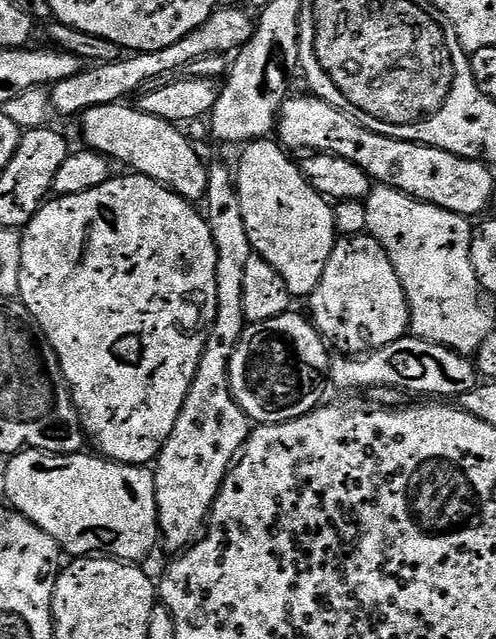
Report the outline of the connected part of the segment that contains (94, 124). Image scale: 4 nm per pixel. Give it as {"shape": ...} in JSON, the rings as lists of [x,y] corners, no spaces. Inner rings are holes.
{"shape":[[[120,102],[109,106],[93,106],[81,117],[86,147],[99,152],[116,165],[128,164],[132,173],[147,176],[153,182],[177,193],[183,200],[202,201],[207,189],[208,165],[203,165],[199,152],[187,141],[186,131],[153,114],[145,114],[137,106]]]}

